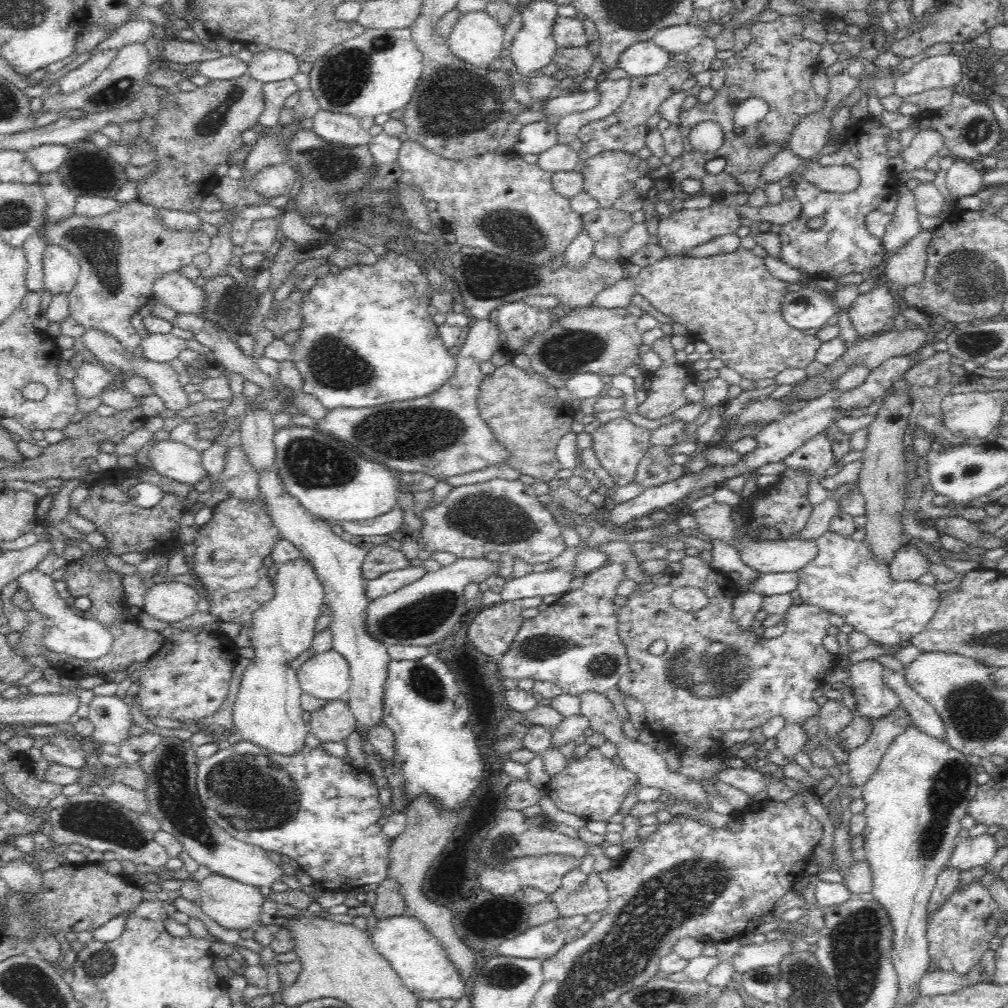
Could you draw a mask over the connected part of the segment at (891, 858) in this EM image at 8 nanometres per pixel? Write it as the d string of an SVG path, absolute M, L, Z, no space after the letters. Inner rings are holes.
M910 725L888 747L877 770L862 785L861 799L864 801L864 830L861 834L863 847L858 854L868 863L873 882L873 898L890 918L892 925L891 961L898 973L900 1004L916 1000L916 984L924 974L930 971L930 955L926 941L926 919L928 902L938 874L949 864L949 860L962 830L960 820L968 814L970 801L976 796L977 784L975 767L968 758L954 750L948 743L942 743L920 731L916 725Z

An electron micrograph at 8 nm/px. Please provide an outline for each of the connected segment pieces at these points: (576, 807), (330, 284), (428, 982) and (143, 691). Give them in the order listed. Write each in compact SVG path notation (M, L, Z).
M597 747L590 749L582 758L577 758L573 752L572 756L565 759L564 769L550 776L550 782L544 786L544 790L562 812L582 816L588 822L608 823L614 814L620 812L632 786L638 784L637 777L632 772L625 767L614 766Z
M406 253L382 255L374 265L355 265L341 270L338 275L324 275L315 279L312 288L306 293L306 302L302 304L301 315L305 327L300 329L300 339L292 346L292 361L300 374L304 377L303 391L312 394L328 409L363 409L392 404L397 402L411 401L422 397L432 397L442 385L454 376L456 368L455 358L450 355L440 335L438 325L432 321L428 313L431 305L431 288L426 276L424 266L419 261L413 261L406 257Z
M408 916L380 920L377 922L371 939L376 950L391 964L406 989L416 999L439 1001L442 998L452 998L452 1000L458 1000L466 995L467 989L456 967L444 953L438 939L428 933L420 921Z
M217 627L174 630L142 670L137 695L146 718L202 720L216 714L229 694L236 666L241 659L238 650L233 640Z

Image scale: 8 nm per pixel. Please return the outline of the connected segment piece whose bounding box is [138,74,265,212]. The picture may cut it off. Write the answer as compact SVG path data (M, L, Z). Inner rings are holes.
M249 74L231 81L210 81L204 87L197 87L191 92L181 92L177 86L173 87L172 91L170 91L163 100L165 109L158 116L155 116L156 131L154 138L152 138L149 143L150 146L154 146L156 149L156 171L152 172L152 174L146 178L146 182L142 182L142 186L138 188L138 194L140 195L138 200L144 203L150 203L150 205L158 208L158 210L164 209L179 212L193 212L200 208L202 200L212 194L211 188L220 180L215 176L216 166L218 166L218 164L226 163L231 152L239 150L244 146L243 139L240 136L244 130L258 129L258 121L265 109L265 94L263 93L263 88L264 82L253 79Z

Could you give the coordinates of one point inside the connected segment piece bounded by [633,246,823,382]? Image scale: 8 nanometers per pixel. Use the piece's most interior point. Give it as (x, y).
(731, 301)

